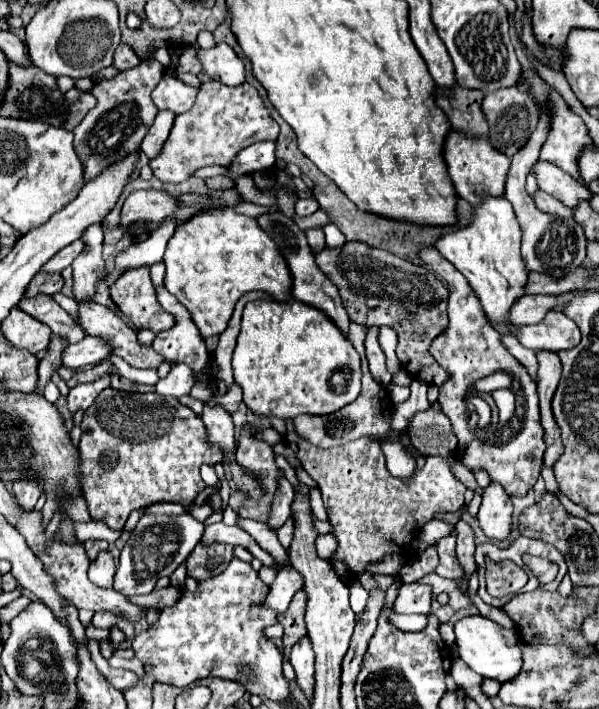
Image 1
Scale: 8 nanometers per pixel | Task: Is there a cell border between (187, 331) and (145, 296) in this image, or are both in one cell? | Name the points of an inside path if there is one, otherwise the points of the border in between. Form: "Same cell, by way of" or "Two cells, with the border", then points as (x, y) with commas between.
Two cells, with the border (156, 287), (159, 304), (174, 316), (173, 328), (156, 335)

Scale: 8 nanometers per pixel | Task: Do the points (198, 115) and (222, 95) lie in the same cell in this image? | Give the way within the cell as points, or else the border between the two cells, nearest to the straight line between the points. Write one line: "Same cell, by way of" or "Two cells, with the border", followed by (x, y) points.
Same cell, by way of (211, 109)

